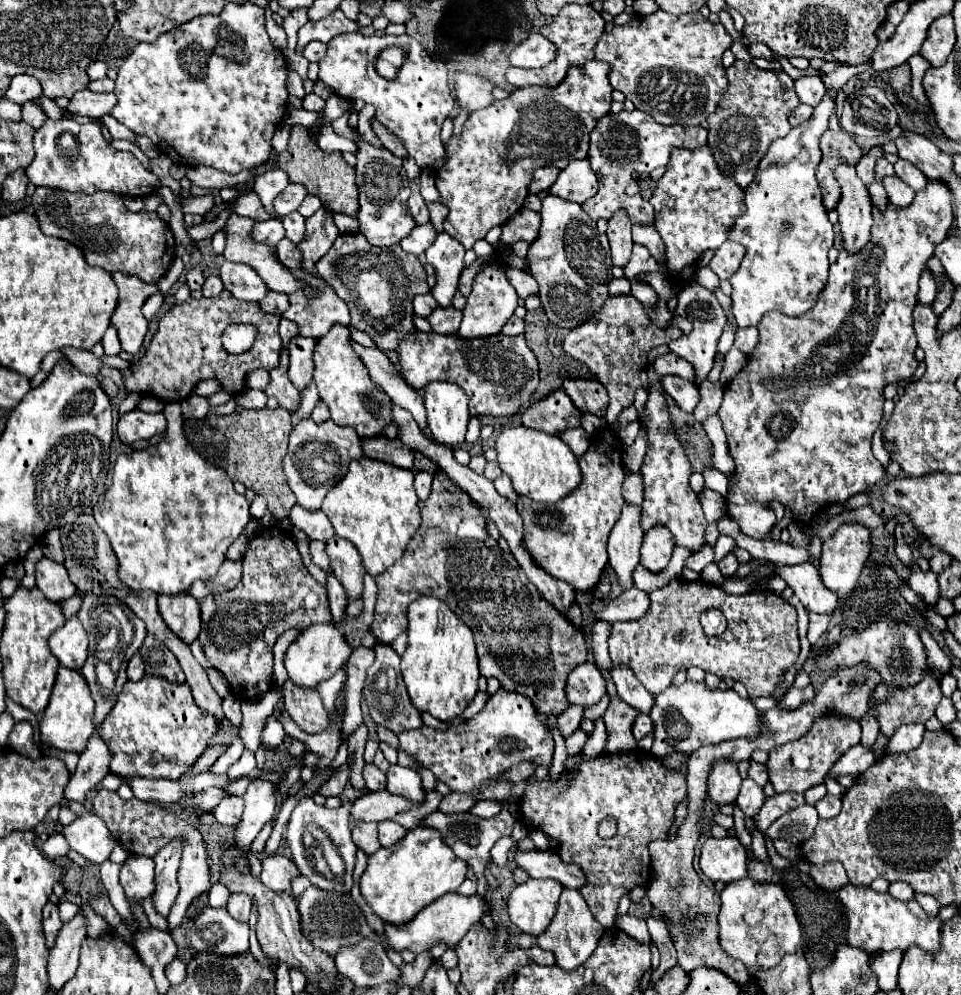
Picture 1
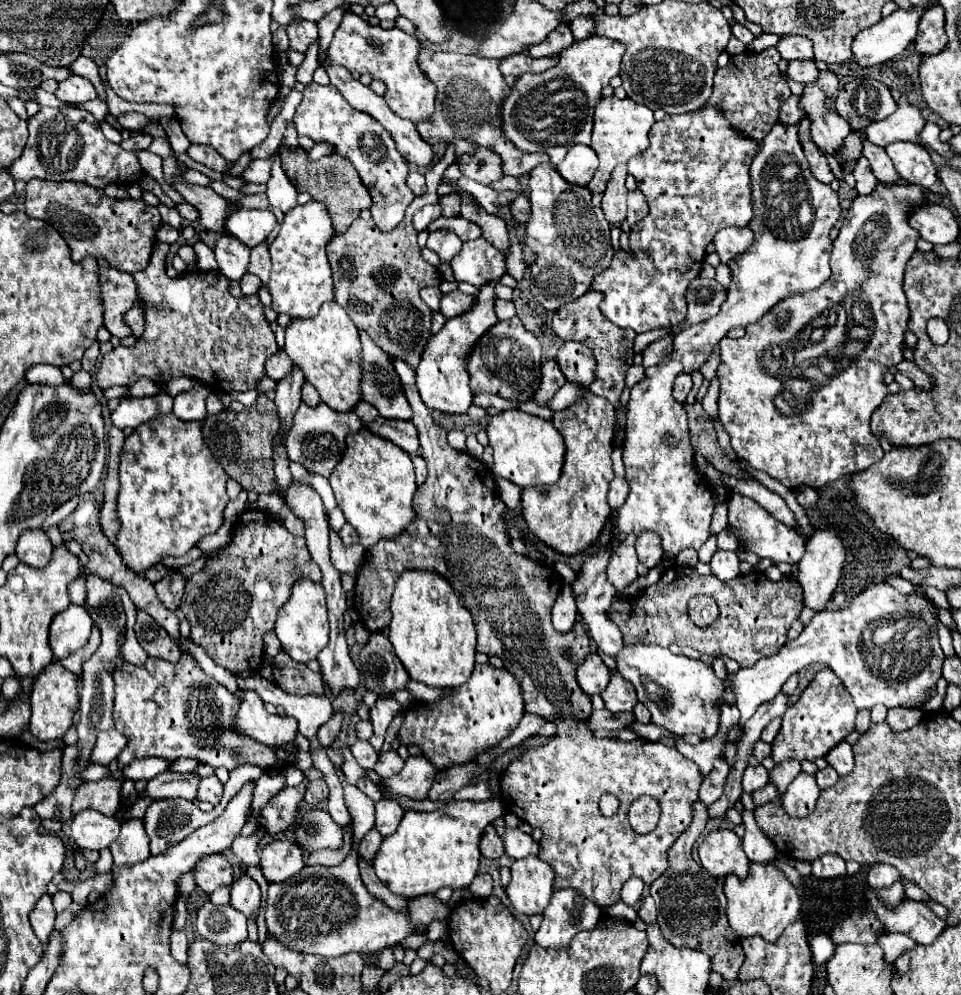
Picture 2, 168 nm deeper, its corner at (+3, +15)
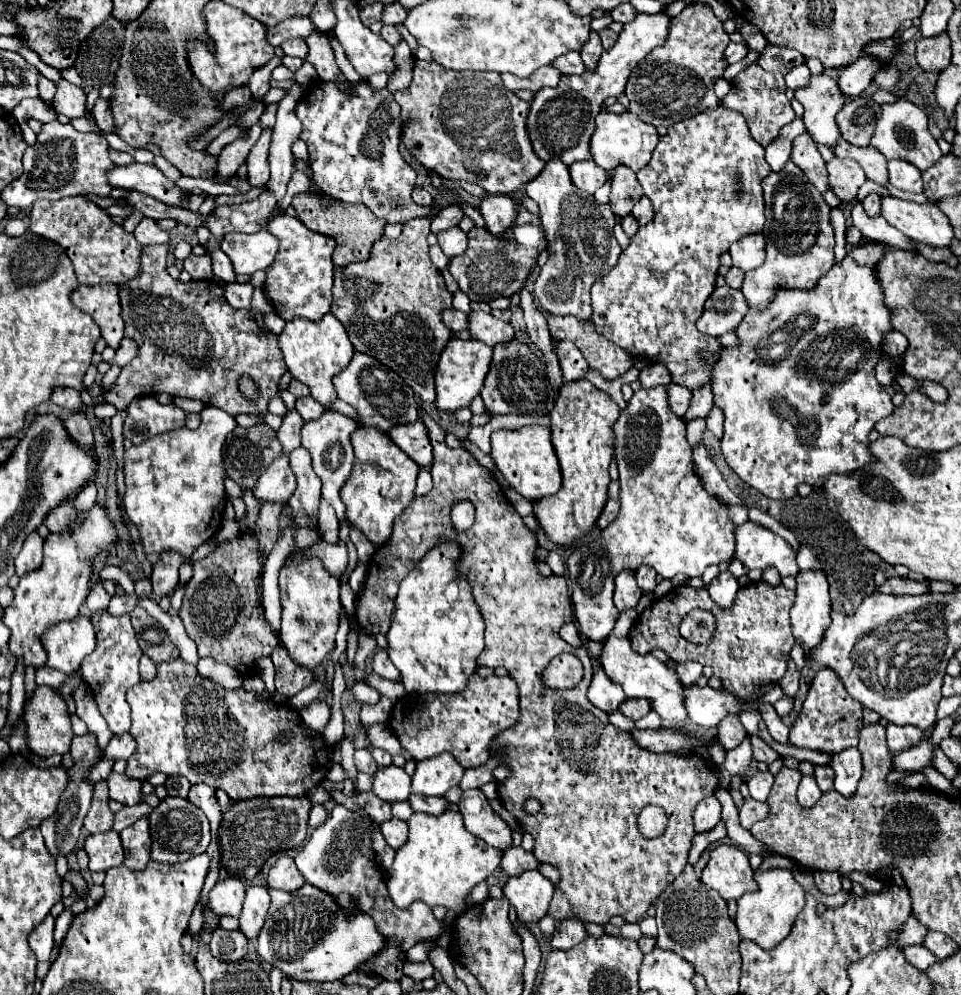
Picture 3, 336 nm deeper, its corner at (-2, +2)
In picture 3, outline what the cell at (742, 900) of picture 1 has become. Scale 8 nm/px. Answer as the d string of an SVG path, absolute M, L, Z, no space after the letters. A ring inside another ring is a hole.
M791 869L755 871L755 881L759 889L755 893L745 893L737 901L735 925L739 929L741 939L755 941L765 951L771 951L777 947L777 943L781 943L791 933L797 915L803 911L803 905L805 905L803 887L795 881Z

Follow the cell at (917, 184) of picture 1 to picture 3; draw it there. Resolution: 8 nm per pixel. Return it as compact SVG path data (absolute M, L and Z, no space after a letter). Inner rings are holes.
M889 161L889 183L901 191L911 191L911 193L923 193L923 181L921 181L921 171L913 169L909 161Z

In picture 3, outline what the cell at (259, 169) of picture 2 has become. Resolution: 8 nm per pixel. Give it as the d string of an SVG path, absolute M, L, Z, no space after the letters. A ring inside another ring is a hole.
M265 129L259 137L259 141L255 143L255 147L249 151L247 157L247 165L249 165L249 183L251 187L263 189L269 183L269 161L267 161L267 153L269 153L269 143L271 143L271 129Z

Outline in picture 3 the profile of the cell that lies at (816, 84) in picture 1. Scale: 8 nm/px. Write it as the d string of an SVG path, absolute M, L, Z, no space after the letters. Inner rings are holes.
M801 65L801 67L793 67L787 75L785 75L785 83L787 87L791 89L801 89L803 85L809 85L811 81L811 71L807 65Z

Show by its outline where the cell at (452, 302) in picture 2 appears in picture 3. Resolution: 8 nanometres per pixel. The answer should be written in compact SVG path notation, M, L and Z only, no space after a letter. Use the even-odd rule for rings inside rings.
M471 311L469 313L467 331L471 333L471 337L477 337L479 341L483 341L491 347L497 345L497 343L511 341L515 337L515 331L509 323L505 323L501 319L495 319L493 315L483 313L483 311L479 311L479 313Z

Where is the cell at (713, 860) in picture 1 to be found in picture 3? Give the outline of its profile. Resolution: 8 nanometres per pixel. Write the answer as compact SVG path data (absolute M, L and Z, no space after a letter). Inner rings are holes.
M719 845L711 851L709 863L701 873L701 881L719 891L725 901L739 899L743 893L757 889L747 853L733 845Z

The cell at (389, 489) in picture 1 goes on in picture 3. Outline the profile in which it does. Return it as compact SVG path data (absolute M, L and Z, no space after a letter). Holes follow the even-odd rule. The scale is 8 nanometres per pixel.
M359 427L351 435L351 445L355 451L353 471L347 483L341 487L341 501L345 503L347 521L365 533L365 537L381 547L389 541L393 531L393 521L413 503L415 499L415 479L419 467L377 427Z

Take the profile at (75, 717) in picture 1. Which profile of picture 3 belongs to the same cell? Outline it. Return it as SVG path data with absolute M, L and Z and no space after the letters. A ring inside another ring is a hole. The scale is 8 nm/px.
M37 687L33 697L27 701L23 719L27 725L27 745L29 749L39 755L39 757L49 757L53 753L69 753L73 731L71 731L71 719L69 719L69 709L65 699L59 695L57 689L53 687Z

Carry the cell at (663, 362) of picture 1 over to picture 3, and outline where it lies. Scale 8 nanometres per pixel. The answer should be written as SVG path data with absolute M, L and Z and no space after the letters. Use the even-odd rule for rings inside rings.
M651 363L647 365L641 375L639 375L639 381L645 389L651 389L655 385L669 385L669 371L665 369L665 365L657 365L657 363Z

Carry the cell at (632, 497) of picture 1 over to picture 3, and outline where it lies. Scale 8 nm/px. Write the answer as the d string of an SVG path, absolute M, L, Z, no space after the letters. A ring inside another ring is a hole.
M609 499L607 505L605 505L605 509L603 509L603 513L601 513L601 517L599 517L599 521L597 521L597 525L599 525L601 529L605 529L605 527L617 517L619 509L621 509L621 503L615 501L615 499Z

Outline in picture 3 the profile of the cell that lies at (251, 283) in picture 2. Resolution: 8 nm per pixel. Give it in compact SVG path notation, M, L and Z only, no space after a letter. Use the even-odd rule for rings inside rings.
M227 283L225 285L225 299L235 307L235 309L249 309L251 307L251 295L253 295L253 285L251 283Z

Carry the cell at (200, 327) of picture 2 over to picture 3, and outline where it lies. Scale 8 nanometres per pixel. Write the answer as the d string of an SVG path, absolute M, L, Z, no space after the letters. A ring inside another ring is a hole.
M147 245L141 255L139 277L119 287L125 337L137 341L139 355L121 369L115 385L105 393L105 401L125 409L135 397L167 393L199 399L207 407L215 405L233 417L239 413L265 413L287 369L277 337L271 333L261 337L251 313L233 309L215 281L175 281L167 273L167 251L167 245ZM245 375L257 383L259 393L255 399L237 393L237 383Z

